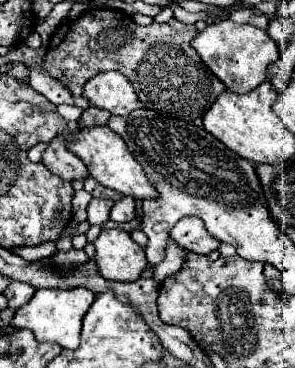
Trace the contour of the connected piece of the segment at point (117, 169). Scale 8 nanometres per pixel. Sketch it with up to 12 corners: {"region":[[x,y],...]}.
{"region":[[106,125],[74,127],[66,147],[104,187],[154,199],[142,165]]}

